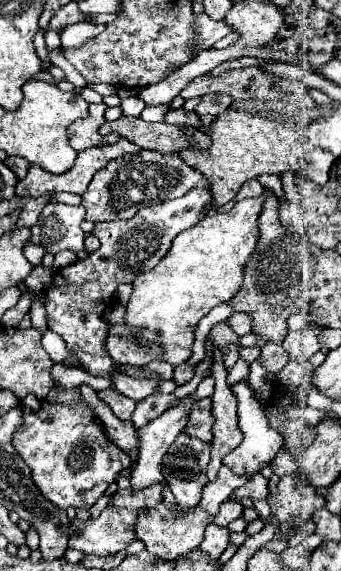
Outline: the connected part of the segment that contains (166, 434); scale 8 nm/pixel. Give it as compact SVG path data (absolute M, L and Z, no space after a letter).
M185 397L181 401L181 405L173 407L173 409L167 409L163 415L159 415L157 419L149 421L147 425L135 429L137 431L137 439L139 439L139 461L137 461L137 467L135 471L131 473L131 491L139 491L139 489L145 489L149 485L155 485L155 483L163 483L163 471L161 471L161 459L163 455L167 453L167 449L171 447L171 443L175 441L175 437L181 433L181 429L187 425L187 417L189 417L189 407L193 405L195 401L189 397Z

